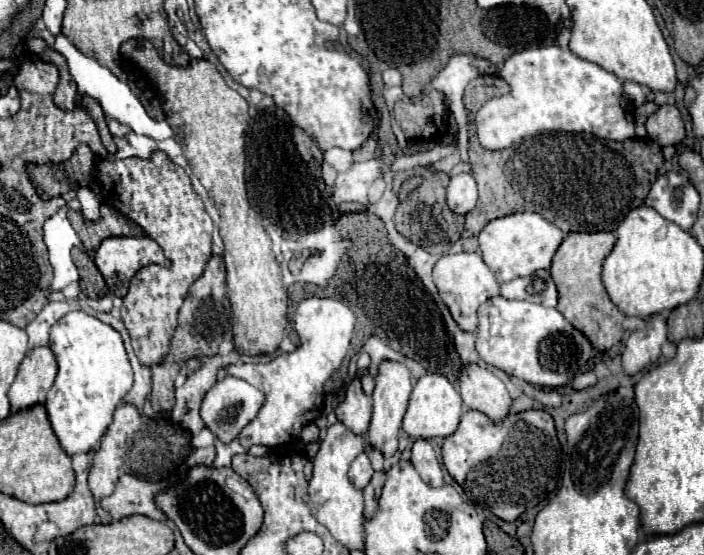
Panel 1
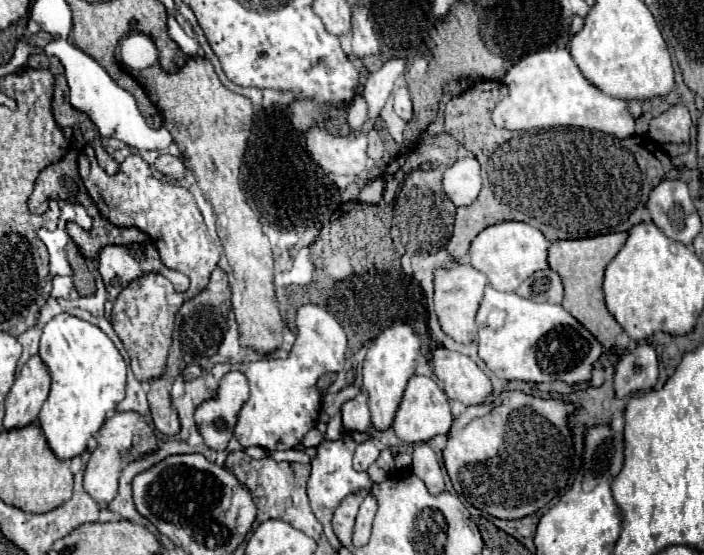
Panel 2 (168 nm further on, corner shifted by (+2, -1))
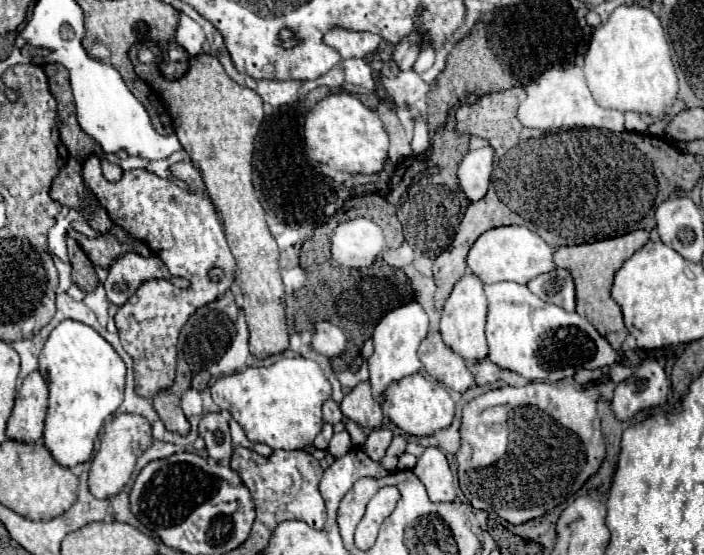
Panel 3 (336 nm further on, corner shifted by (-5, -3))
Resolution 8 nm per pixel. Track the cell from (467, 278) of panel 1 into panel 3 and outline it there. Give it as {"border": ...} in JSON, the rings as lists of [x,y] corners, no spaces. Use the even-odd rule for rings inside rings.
{"border":[[[467,273],[455,283],[441,313],[441,337],[455,353],[465,357],[465,361],[473,363],[473,361],[487,357],[485,315],[487,315],[487,297],[483,291],[483,283],[477,275]]]}

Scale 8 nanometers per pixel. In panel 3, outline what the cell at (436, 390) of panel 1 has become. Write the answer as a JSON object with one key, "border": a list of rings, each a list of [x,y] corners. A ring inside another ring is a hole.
{"border":[[[413,373],[401,381],[397,381],[397,385],[391,385],[385,391],[385,401],[383,401],[383,413],[391,417],[391,421],[405,433],[415,435],[415,437],[427,437],[437,433],[439,429],[445,429],[451,425],[453,415],[455,415],[455,403],[449,397],[449,393],[445,391],[443,385],[425,379],[419,373]]]}

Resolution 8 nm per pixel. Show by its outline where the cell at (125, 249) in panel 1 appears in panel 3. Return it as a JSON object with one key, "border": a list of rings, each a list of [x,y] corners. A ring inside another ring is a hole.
{"border":[[[125,253],[109,267],[109,277],[105,281],[107,297],[111,303],[123,305],[139,289],[139,285],[149,279],[167,279],[183,289],[191,285],[187,279],[171,275],[157,255],[141,257],[137,253]]]}

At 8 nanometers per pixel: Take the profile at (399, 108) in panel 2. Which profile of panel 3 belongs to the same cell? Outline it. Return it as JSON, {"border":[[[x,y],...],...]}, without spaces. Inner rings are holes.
{"border":[[[415,119],[411,149],[413,149],[413,155],[423,155],[429,149],[429,131],[427,131],[427,123],[423,119]]]}

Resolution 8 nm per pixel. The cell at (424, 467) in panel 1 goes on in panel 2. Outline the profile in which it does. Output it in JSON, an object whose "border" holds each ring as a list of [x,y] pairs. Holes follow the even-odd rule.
{"border":[[[418,443],[414,447],[414,461],[412,461],[412,471],[414,475],[418,475],[424,485],[428,487],[428,491],[432,495],[438,495],[444,491],[444,477],[442,477],[442,469],[438,465],[436,453],[432,451],[432,447],[428,443]]]}

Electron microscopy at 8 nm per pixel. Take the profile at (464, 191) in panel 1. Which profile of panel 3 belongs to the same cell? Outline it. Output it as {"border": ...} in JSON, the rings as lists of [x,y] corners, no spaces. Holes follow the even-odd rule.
{"border":[[[483,147],[477,151],[469,151],[459,163],[459,185],[465,197],[475,203],[481,201],[489,189],[489,179],[493,171],[493,149]]]}

